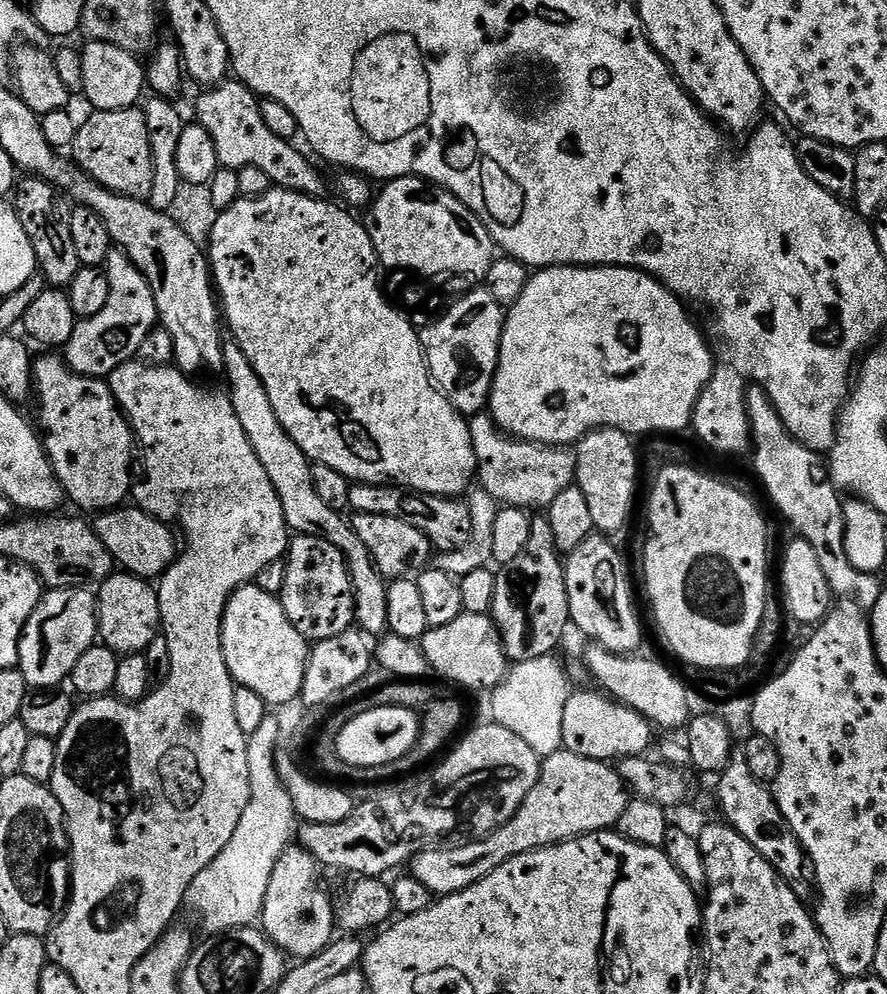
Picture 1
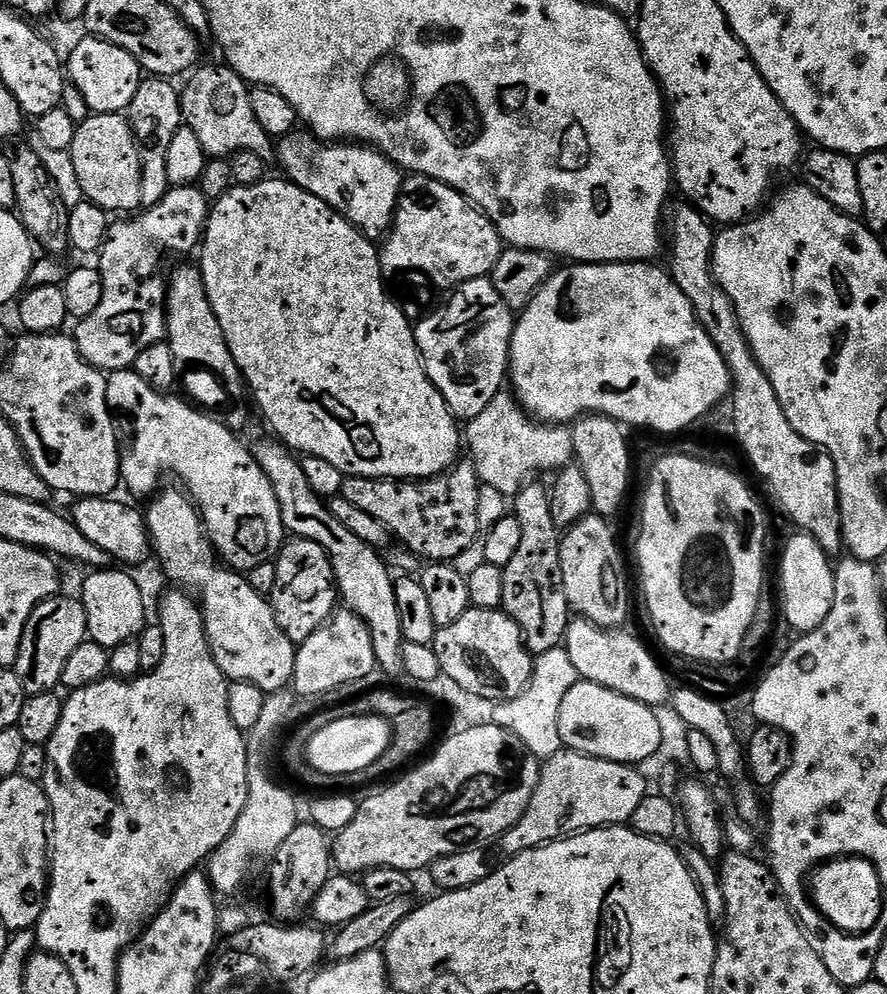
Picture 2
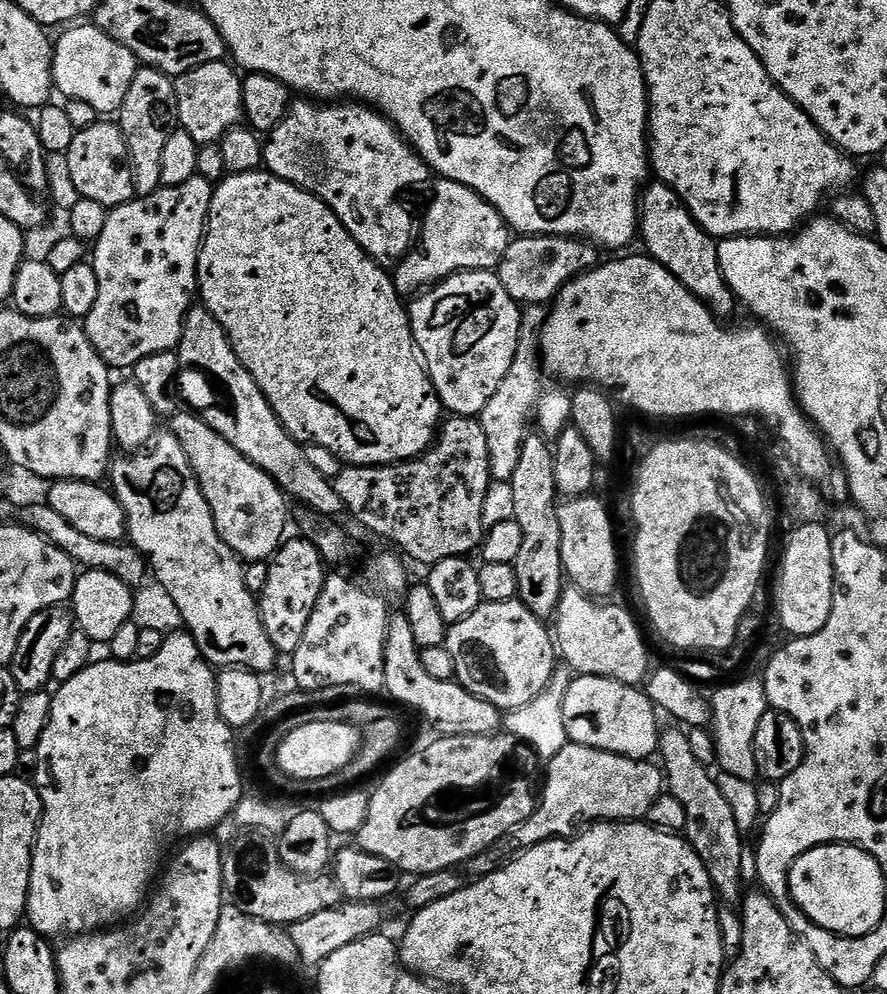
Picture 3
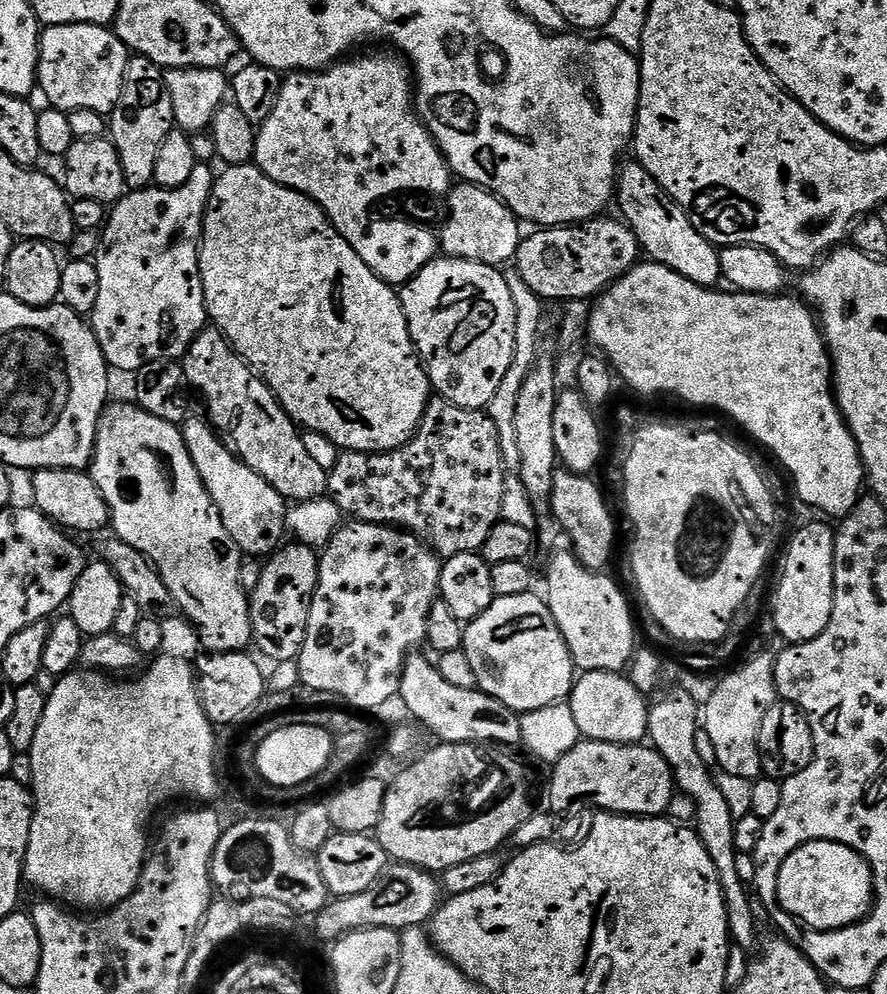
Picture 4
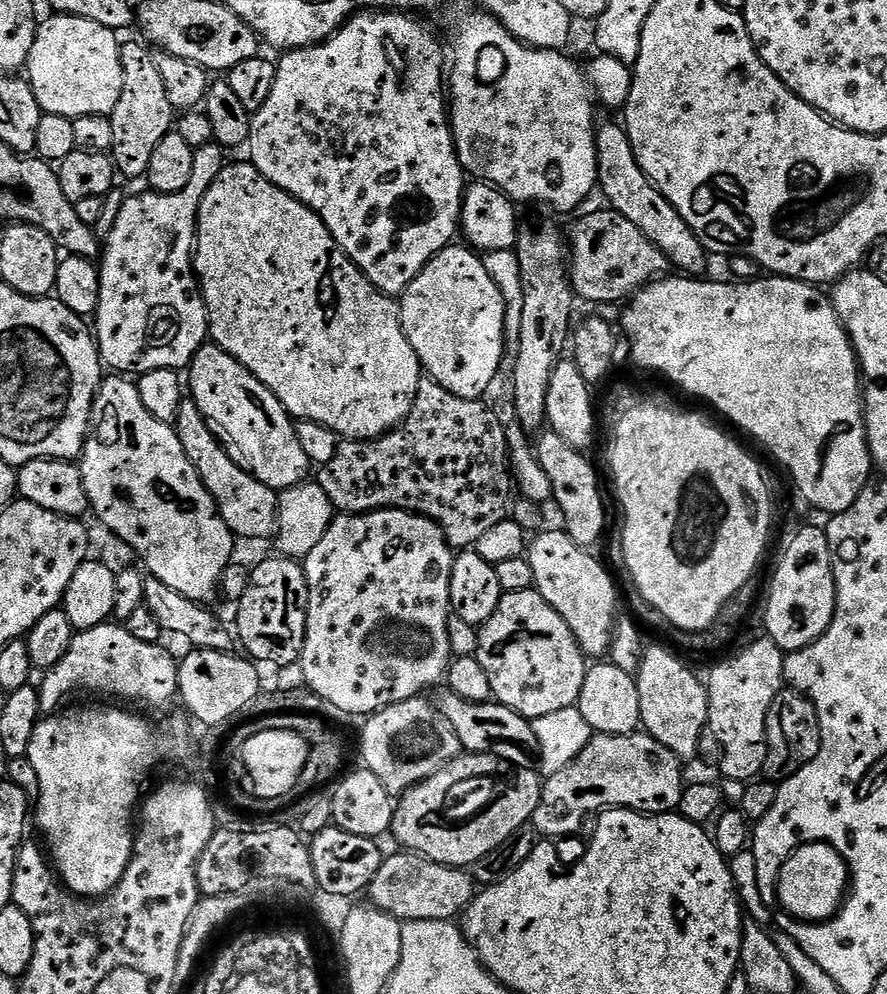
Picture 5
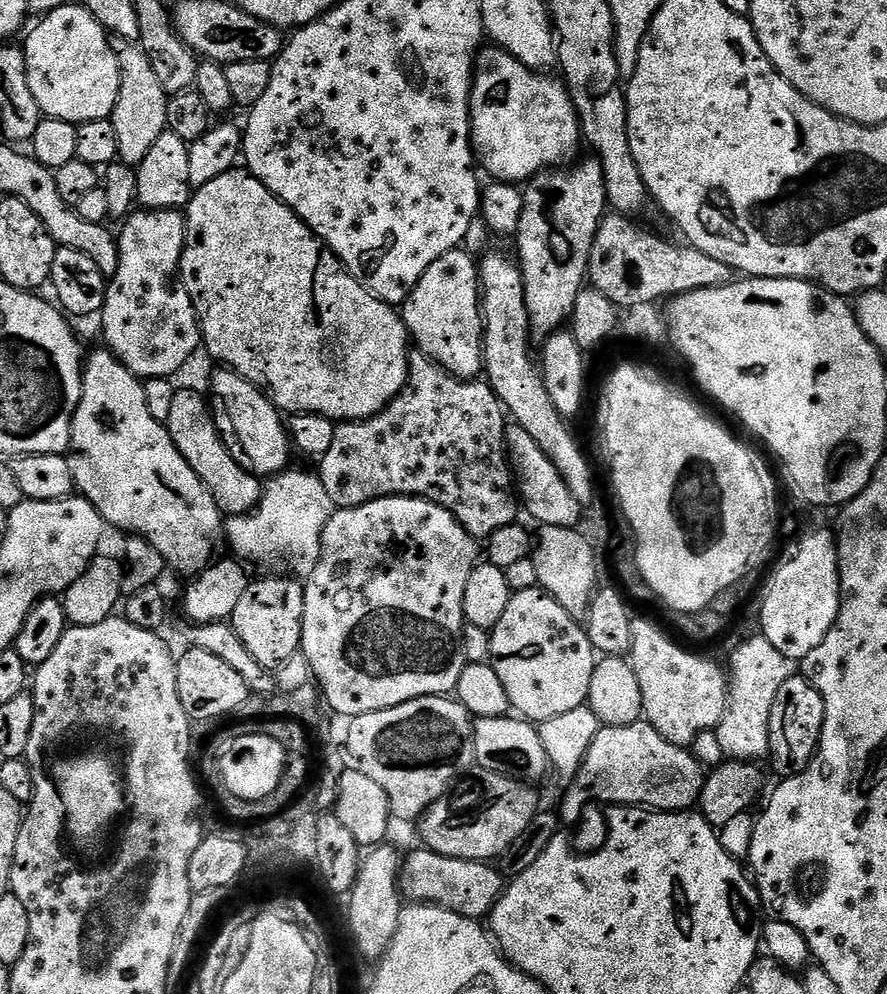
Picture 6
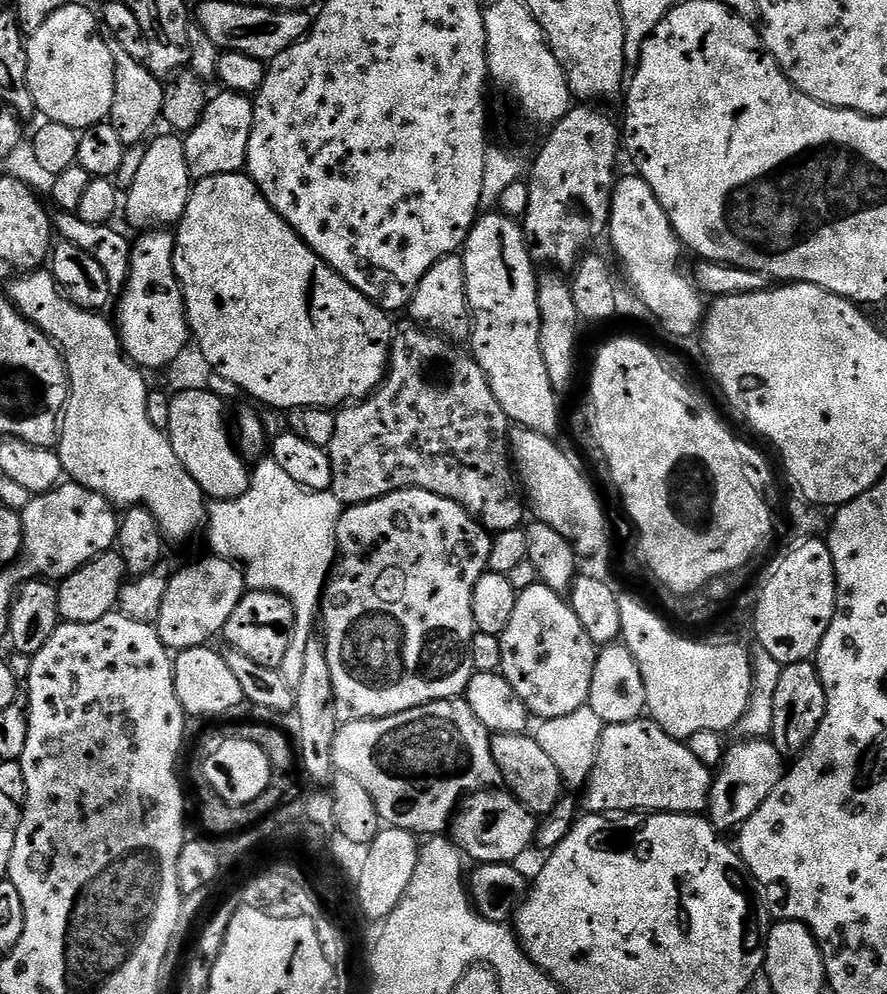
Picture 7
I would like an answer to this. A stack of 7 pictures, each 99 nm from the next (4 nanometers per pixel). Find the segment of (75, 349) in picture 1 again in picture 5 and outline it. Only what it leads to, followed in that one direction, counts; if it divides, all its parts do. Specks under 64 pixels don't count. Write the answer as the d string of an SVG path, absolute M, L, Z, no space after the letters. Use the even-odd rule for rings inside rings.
M215 142L197 148L194 174L190 174L190 182L182 190L169 196L148 190L141 200L128 200L120 204L118 222L114 222L114 230L110 230L110 238L103 245L102 259L98 264L100 305L94 317L94 335L100 359L107 367L108 364L112 367L113 373L139 374L167 368L187 369L194 354L209 339L208 311L194 271L196 219L206 190L210 190L224 169L224 156L225 149Z

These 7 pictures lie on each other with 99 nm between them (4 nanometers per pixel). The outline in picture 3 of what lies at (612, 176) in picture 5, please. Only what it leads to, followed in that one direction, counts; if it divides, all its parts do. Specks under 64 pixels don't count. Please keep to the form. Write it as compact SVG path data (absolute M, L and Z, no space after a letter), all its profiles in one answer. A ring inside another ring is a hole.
M659 182L649 183L643 189L639 205L638 236L641 241L644 239L643 251L666 266L666 270L670 270L670 274L674 274L674 278L678 278L678 282L682 282L682 286L686 286L686 290L690 290L690 294L701 300L717 318L734 315L738 301L724 281L717 241L697 224L674 189Z

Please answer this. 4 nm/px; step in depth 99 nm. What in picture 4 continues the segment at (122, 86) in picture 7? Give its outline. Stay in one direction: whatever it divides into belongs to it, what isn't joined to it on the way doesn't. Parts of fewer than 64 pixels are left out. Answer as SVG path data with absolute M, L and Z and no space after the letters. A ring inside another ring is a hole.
M133 55L128 61L128 69L124 75L124 89L120 95L120 103L110 113L110 139L118 150L118 158L122 158L125 185L132 190L146 188L153 183L154 165L158 163L158 150L162 150L162 142L166 142L168 135L176 128L174 105L170 102L170 90L166 90L164 74L165 69L150 62L150 58Z

